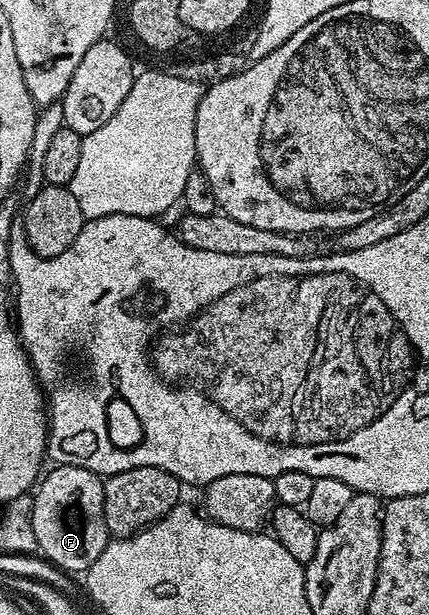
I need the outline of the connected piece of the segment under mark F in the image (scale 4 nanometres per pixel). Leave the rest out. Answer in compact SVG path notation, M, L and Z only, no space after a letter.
M55 465L49 469L42 474L31 497L33 535L37 535L38 552L44 553L57 568L67 573L86 574L91 564L102 558L109 544L105 523L104 478L85 467Z

